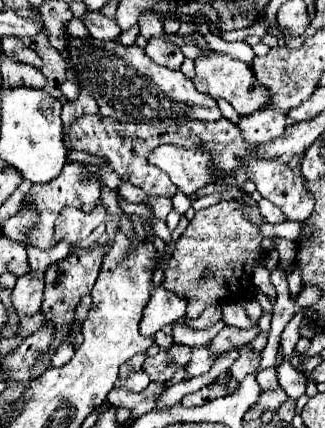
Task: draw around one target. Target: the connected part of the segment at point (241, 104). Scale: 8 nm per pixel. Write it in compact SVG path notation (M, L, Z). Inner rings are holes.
M214 54L210 58L200 58L194 64L196 64L196 76L194 76L196 88L200 92L204 92L204 94L210 94L216 100L222 98L222 100L230 102L240 116L254 114L254 112L258 112L258 110L268 106L270 92L256 82L254 72L252 72L252 68L248 64L230 58L230 56L224 56L224 54Z

